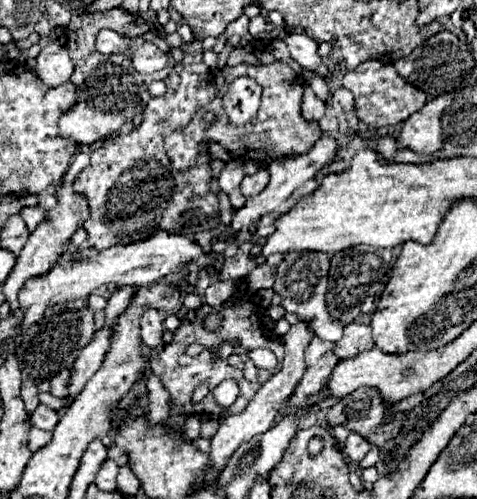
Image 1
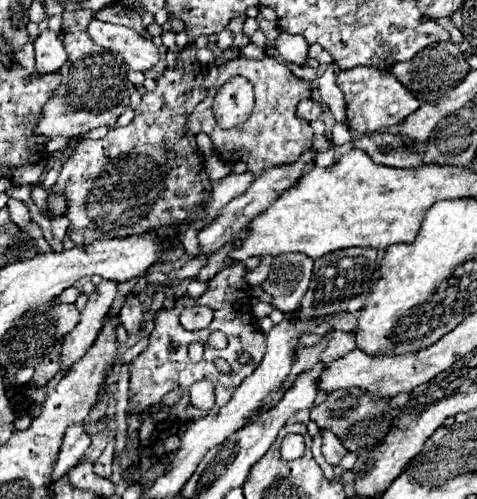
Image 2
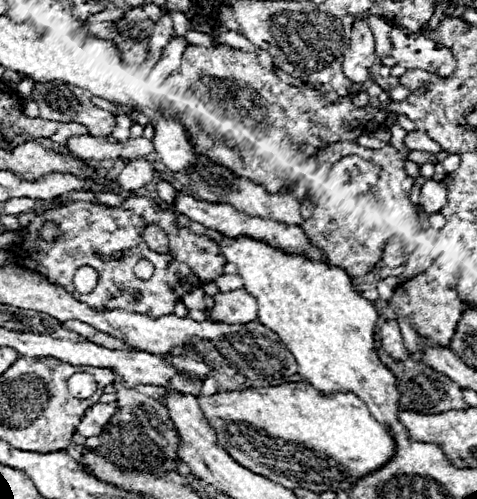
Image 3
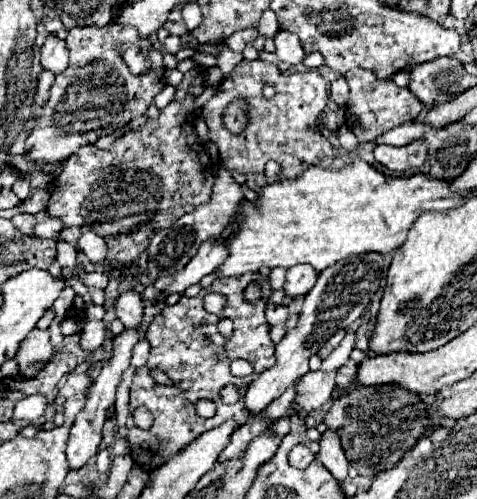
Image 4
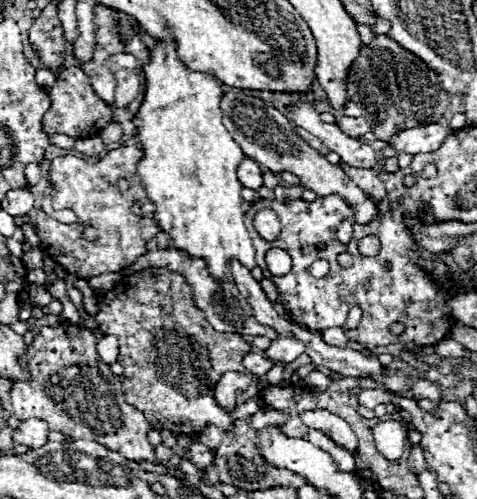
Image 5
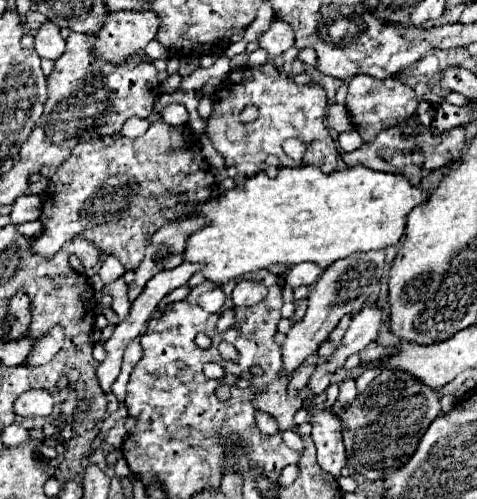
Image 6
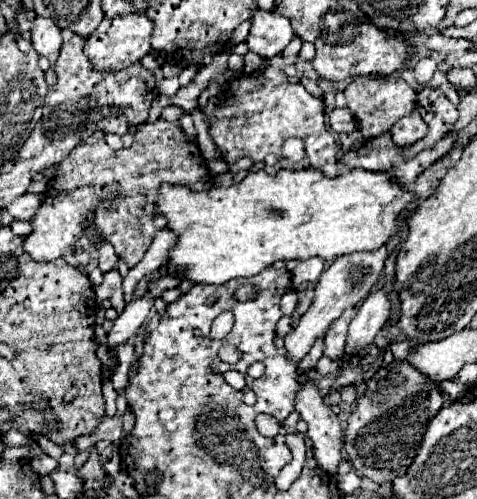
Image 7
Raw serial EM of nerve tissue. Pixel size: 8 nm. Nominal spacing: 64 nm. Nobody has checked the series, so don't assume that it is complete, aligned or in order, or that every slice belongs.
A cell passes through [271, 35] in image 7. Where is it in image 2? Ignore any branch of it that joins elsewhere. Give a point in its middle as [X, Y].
[293, 47]

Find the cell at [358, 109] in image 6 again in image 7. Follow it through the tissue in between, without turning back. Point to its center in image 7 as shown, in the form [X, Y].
[378, 103]

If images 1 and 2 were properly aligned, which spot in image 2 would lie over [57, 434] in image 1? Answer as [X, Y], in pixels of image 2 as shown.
[35, 425]

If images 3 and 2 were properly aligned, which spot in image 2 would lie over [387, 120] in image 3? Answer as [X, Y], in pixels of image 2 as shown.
[198, 51]

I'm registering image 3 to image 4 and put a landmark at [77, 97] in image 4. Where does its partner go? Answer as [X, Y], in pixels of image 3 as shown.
[298, 21]

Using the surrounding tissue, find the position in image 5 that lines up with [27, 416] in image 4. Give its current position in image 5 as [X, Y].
[400, 443]

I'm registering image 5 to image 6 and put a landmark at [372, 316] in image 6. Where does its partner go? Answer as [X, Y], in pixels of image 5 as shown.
[287, 102]

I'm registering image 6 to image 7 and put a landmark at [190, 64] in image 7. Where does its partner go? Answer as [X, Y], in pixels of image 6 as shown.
[190, 64]

